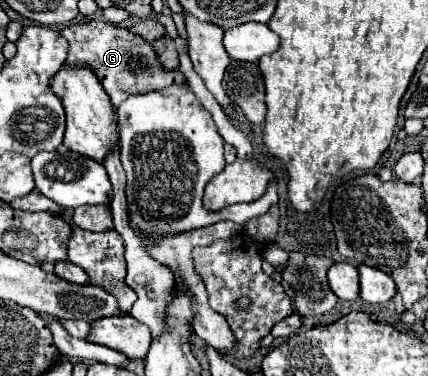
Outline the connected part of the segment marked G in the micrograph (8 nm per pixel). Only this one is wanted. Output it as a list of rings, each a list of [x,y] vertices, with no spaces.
[[[74,22],[62,30],[62,36],[68,40],[68,64],[88,64],[100,78],[106,94],[110,96],[114,108],[118,108],[130,94],[148,94],[152,90],[162,90],[170,84],[186,82],[180,70],[164,72],[158,64],[156,52],[140,36],[134,36],[128,28],[116,28],[104,22]]]

